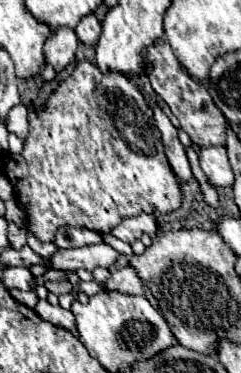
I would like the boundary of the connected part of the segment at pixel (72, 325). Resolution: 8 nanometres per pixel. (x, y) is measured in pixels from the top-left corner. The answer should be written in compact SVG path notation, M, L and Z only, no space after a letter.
M40 300L34 308L38 312L38 316L42 316L46 322L52 322L64 330L68 330L70 334L74 334L78 338L78 330L76 330L76 320L74 314L70 310L64 310L62 306L52 306L48 300Z

